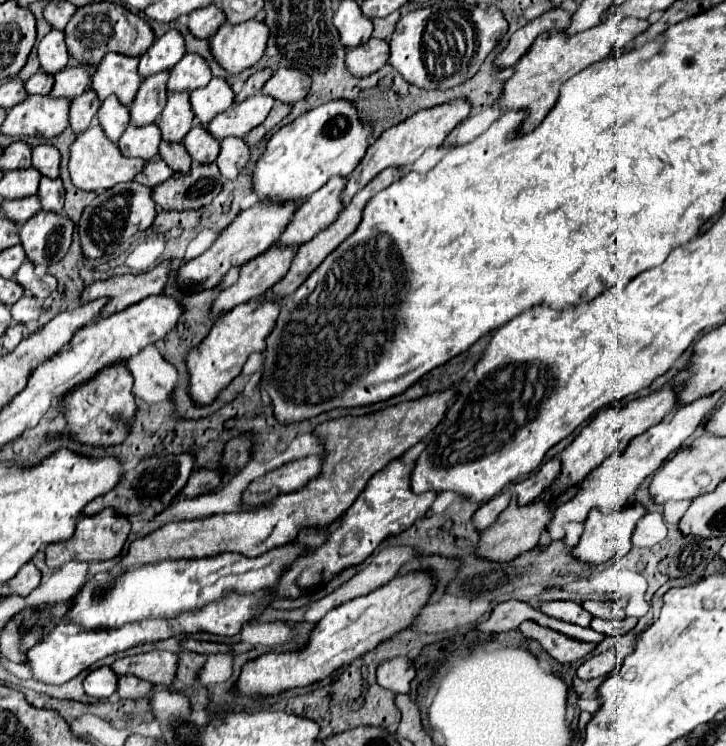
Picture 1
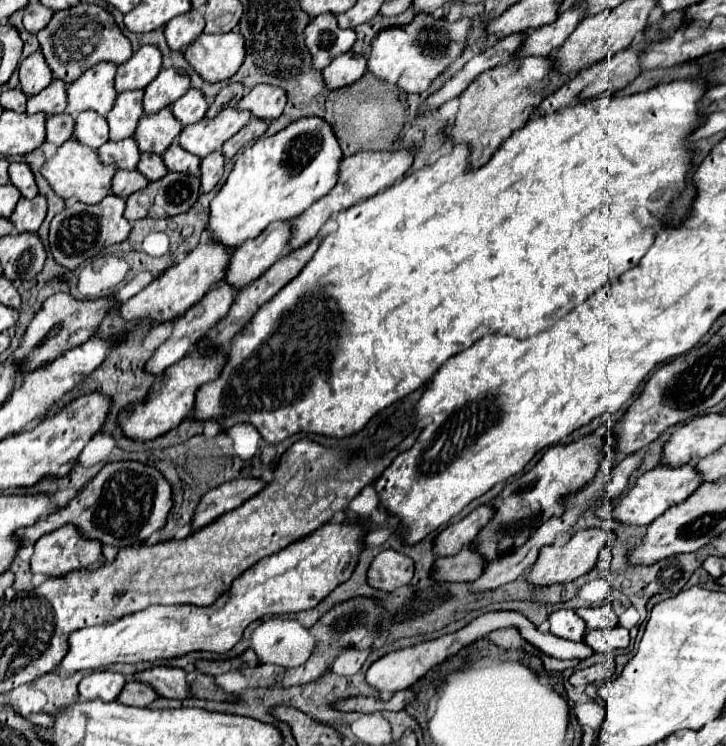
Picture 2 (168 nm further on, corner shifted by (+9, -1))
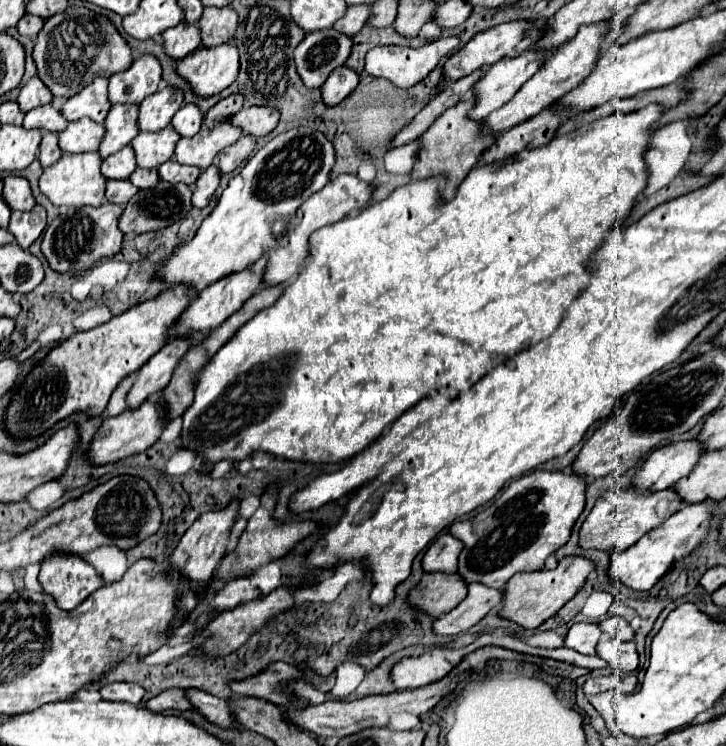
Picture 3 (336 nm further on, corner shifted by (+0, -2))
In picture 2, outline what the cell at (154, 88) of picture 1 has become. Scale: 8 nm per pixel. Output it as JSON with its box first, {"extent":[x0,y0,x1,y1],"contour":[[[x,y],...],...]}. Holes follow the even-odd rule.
{"extent":[106,89,144,141],"contour":[[[138,89],[138,93],[120,93],[112,111],[106,115],[110,125],[110,139],[120,141],[134,133],[140,117],[144,115],[142,105],[144,89]]]}

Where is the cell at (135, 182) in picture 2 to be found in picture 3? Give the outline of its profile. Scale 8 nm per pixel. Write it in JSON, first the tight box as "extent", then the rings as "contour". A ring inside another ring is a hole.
{"extent":[105,180,137,204],"contour":[[[107,180],[105,186],[105,198],[111,204],[127,204],[131,196],[137,192],[137,188],[129,180]]]}

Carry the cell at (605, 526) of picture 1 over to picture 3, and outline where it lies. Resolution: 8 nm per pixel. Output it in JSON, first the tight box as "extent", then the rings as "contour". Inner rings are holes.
{"extent":[499,556,593,630],"contour":[[[579,556],[563,558],[555,570],[535,570],[535,572],[521,572],[515,574],[503,590],[503,606],[499,610],[501,618],[507,618],[515,624],[519,624],[523,630],[533,630],[541,626],[547,618],[557,614],[563,604],[567,604],[575,592],[583,586],[589,572],[593,572],[593,562]]]}

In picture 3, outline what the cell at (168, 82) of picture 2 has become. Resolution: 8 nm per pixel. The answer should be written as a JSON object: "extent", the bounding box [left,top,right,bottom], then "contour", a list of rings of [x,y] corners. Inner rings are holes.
{"extent":[137,86,183,132],"contour":[[[165,86],[139,104],[137,126],[141,132],[159,132],[169,126],[175,112],[183,106],[183,94]]]}

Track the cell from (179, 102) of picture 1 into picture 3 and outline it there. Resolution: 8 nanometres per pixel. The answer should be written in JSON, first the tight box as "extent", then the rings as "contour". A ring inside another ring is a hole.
{"extent":[131,126,179,168],"contour":[[[167,126],[161,132],[141,132],[131,140],[131,146],[135,150],[137,166],[139,168],[157,168],[163,162],[167,162],[173,156],[175,144],[179,142],[179,134]]]}

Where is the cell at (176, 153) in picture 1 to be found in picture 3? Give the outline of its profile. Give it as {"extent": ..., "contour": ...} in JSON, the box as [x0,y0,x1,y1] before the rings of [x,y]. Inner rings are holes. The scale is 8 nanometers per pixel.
{"extent":[129,168,159,188],"contour":[[[137,168],[131,176],[129,176],[131,184],[137,186],[137,188],[153,188],[157,182],[159,182],[159,174],[157,170],[143,170],[143,168]]]}

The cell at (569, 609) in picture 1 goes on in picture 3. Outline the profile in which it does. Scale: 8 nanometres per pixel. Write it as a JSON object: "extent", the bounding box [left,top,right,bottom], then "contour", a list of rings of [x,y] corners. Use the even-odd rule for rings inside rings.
{"extent":[565,622,601,656],"contour":[[[579,622],[579,624],[573,624],[573,626],[569,628],[567,638],[565,638],[565,646],[571,648],[571,650],[577,650],[577,652],[581,652],[581,654],[593,656],[599,636],[601,636],[601,630],[599,630],[597,624]]]}

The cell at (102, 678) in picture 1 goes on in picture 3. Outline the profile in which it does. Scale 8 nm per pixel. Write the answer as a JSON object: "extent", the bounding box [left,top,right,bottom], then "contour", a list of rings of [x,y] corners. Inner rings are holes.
{"extent":[101,682,145,704],"contour":[[[113,682],[101,688],[101,698],[111,700],[111,702],[129,702],[129,704],[139,704],[143,698],[145,690],[139,684],[129,684],[129,682]]]}

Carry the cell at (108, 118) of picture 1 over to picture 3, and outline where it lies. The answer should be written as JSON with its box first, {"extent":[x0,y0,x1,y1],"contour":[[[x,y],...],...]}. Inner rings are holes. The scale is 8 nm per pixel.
{"extent":[59,118,105,154],"contour":[[[81,118],[69,122],[69,126],[59,134],[59,148],[63,154],[81,154],[99,148],[105,128],[91,118]]]}

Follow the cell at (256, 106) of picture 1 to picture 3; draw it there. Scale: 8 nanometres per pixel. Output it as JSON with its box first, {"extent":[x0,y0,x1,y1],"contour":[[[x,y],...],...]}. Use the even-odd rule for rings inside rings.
{"extent":[173,122,241,170],"contour":[[[223,122],[213,130],[201,128],[199,134],[191,138],[181,138],[181,142],[175,148],[173,160],[185,166],[197,166],[199,170],[205,170],[215,162],[217,154],[223,148],[231,146],[235,140],[239,140],[239,136],[241,130],[229,122]]]}

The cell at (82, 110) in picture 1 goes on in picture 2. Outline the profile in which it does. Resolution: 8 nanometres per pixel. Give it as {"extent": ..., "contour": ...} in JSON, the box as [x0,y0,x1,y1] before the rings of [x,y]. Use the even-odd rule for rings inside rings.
{"extent":[46,113,74,145],"contour":[[[58,113],[54,117],[48,117],[46,123],[46,141],[54,145],[62,145],[68,137],[74,133],[74,117],[68,113]]]}

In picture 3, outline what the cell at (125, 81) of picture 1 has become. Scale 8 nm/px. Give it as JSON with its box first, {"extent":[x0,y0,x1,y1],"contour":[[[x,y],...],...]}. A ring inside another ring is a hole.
{"extent":[61,78,111,124],"contour":[[[95,78],[93,84],[85,86],[79,94],[71,96],[63,104],[61,114],[63,114],[63,118],[67,118],[67,122],[87,116],[101,124],[105,120],[109,108],[111,108],[111,104],[107,100],[107,78]]]}

